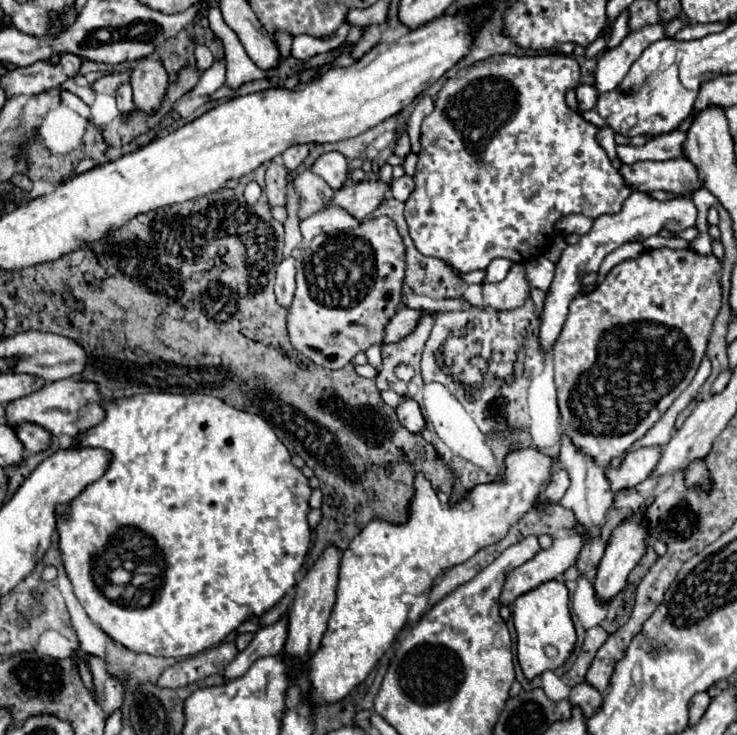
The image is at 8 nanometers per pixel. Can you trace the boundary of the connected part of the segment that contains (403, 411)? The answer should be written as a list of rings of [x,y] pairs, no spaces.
[[[405,398],[405,402],[397,408],[397,416],[399,416],[399,422],[413,434],[421,434],[427,428],[425,418],[421,414],[421,408],[415,400]]]

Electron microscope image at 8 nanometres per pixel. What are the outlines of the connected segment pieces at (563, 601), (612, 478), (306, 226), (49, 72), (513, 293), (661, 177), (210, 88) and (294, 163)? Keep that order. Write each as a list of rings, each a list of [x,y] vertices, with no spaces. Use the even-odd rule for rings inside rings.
[[[549,580],[541,586],[537,586],[535,590],[519,596],[513,604],[513,620],[515,620],[515,628],[517,628],[517,660],[519,660],[521,670],[527,680],[533,680],[535,676],[541,676],[547,670],[557,670],[567,662],[567,658],[571,656],[571,652],[575,648],[575,628],[573,628],[571,612],[569,612],[569,592],[563,582]]]
[[[655,446],[627,452],[619,466],[611,466],[605,470],[611,492],[621,492],[625,488],[633,488],[645,482],[653,474],[657,462],[659,462],[659,450]]]
[[[327,206],[323,212],[317,212],[315,216],[309,216],[301,222],[301,234],[305,240],[311,240],[317,234],[325,234],[331,230],[357,228],[359,224],[361,224],[361,220],[351,216],[345,208]]]
[[[61,54],[57,64],[47,62],[35,62],[25,68],[15,68],[9,72],[1,84],[9,98],[25,94],[35,96],[41,92],[47,92],[51,88],[59,88],[63,82],[73,78],[81,68],[81,58],[75,54]]]
[[[513,264],[505,280],[495,284],[481,284],[483,306],[493,310],[515,310],[529,298],[529,282],[525,278],[525,266]]]
[[[665,160],[665,162],[635,162],[621,166],[621,176],[633,190],[653,192],[665,190],[673,194],[693,194],[703,188],[699,168],[691,160]]]
[[[219,58],[219,60],[215,60],[215,62],[211,64],[211,68],[207,68],[207,70],[201,74],[197,86],[195,86],[189,94],[185,94],[183,98],[209,96],[209,94],[213,94],[217,88],[221,88],[223,84],[225,84],[225,60]]]
[[[303,144],[303,146],[291,146],[291,148],[287,148],[287,152],[283,152],[281,158],[283,158],[285,168],[289,172],[295,172],[297,166],[303,164],[303,160],[307,158],[307,154],[309,154],[309,146]]]

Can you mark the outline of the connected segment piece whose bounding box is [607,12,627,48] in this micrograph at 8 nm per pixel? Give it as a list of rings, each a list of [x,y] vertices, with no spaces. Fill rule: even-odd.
[[[621,12],[621,16],[617,18],[617,22],[613,26],[613,36],[611,36],[607,48],[615,48],[625,36],[627,36],[627,12]]]

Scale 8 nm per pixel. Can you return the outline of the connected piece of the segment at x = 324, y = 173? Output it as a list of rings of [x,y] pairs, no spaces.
[[[327,152],[323,154],[311,168],[317,176],[321,176],[333,190],[339,190],[345,186],[349,176],[349,164],[347,158],[339,152]]]

